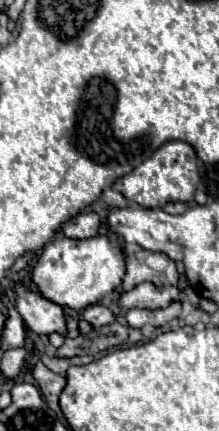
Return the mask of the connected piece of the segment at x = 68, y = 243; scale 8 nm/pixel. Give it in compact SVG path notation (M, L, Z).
M99 234L85 240L57 236L43 248L41 258L33 268L33 282L45 298L57 302L59 306L83 310L91 304L97 304L103 296L115 292L121 286L125 264L125 246L111 244L109 236Z

